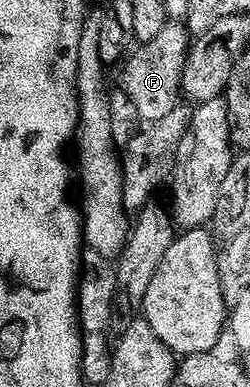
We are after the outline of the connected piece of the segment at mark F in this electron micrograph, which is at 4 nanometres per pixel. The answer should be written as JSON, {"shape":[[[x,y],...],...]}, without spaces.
{"shape":[[[168,21],[164,25],[164,29],[160,29],[160,33],[156,33],[156,37],[152,37],[152,41],[135,46],[135,51],[129,52],[128,58],[125,60],[126,72],[122,75],[121,90],[125,91],[126,96],[132,101],[132,105],[136,105],[138,110],[138,119],[149,121],[158,119],[168,113],[174,107],[180,97],[180,88],[182,86],[182,74],[184,73],[184,65],[186,64],[186,52],[188,50],[188,32],[181,22],[174,23]]]}

